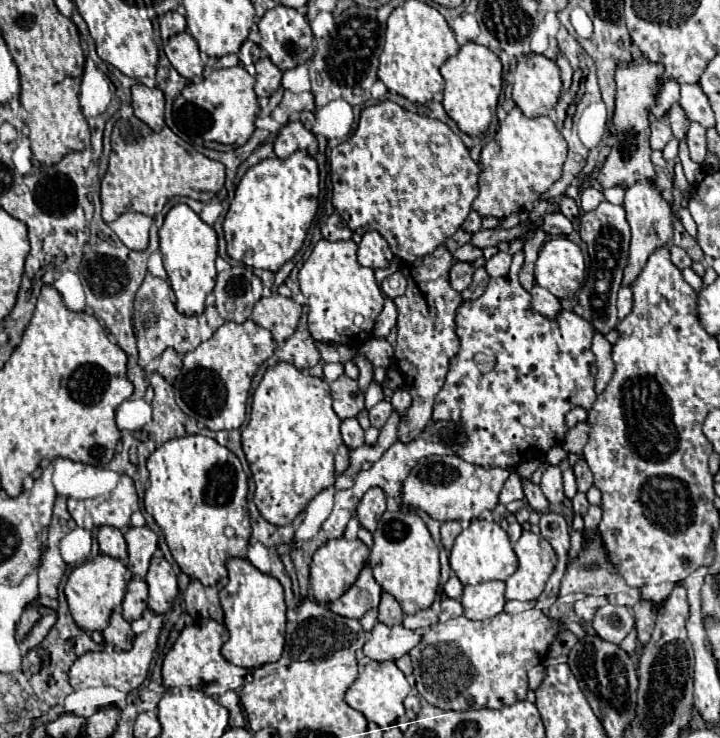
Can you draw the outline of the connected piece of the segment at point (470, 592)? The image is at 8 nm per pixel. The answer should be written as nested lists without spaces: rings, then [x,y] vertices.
[[[487,581],[477,585],[467,585],[461,597],[465,617],[473,621],[495,617],[505,607],[505,583],[503,581]]]

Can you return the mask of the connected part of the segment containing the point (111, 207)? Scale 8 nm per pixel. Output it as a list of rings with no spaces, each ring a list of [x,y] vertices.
[[[135,115],[115,123],[111,145],[113,153],[109,157],[109,169],[101,179],[103,221],[107,223],[115,221],[129,209],[153,217],[163,209],[167,199],[175,195],[207,203],[225,183],[225,167],[219,161],[207,159],[195,151],[193,145],[179,139],[169,127],[151,131]]]

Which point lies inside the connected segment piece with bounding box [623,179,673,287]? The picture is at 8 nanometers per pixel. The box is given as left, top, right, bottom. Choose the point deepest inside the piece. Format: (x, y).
(651, 218)

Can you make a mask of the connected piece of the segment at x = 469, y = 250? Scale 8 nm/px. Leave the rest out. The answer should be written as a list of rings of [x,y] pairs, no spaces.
[[[465,243],[463,247],[459,247],[455,251],[455,259],[457,262],[473,262],[482,256],[482,250],[474,247],[471,243]]]

